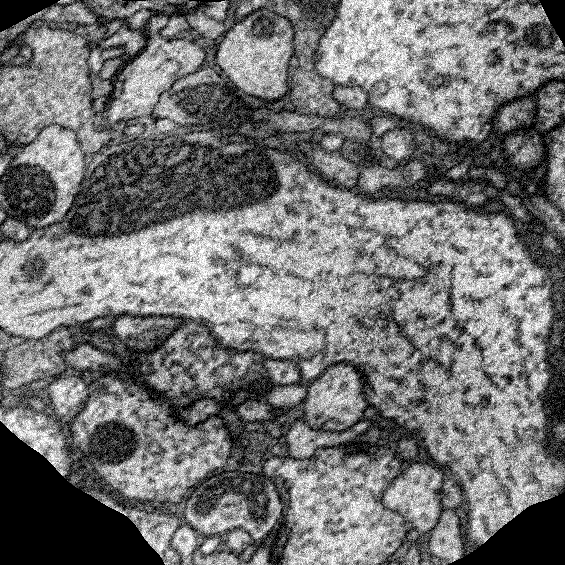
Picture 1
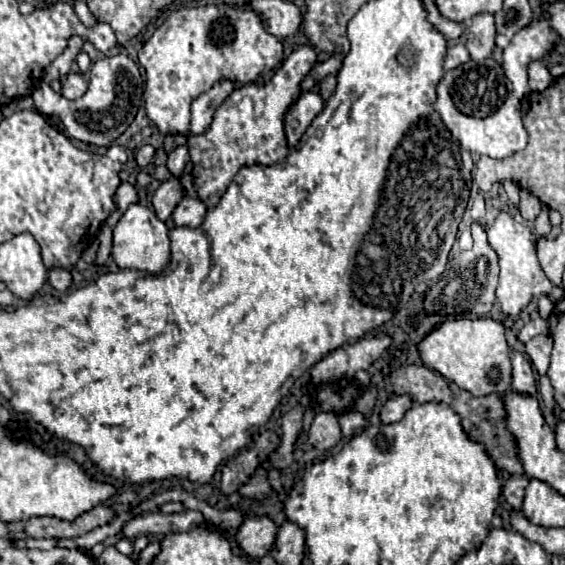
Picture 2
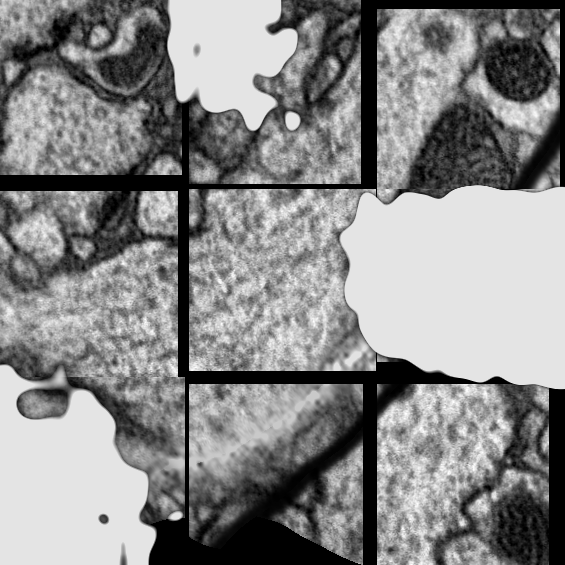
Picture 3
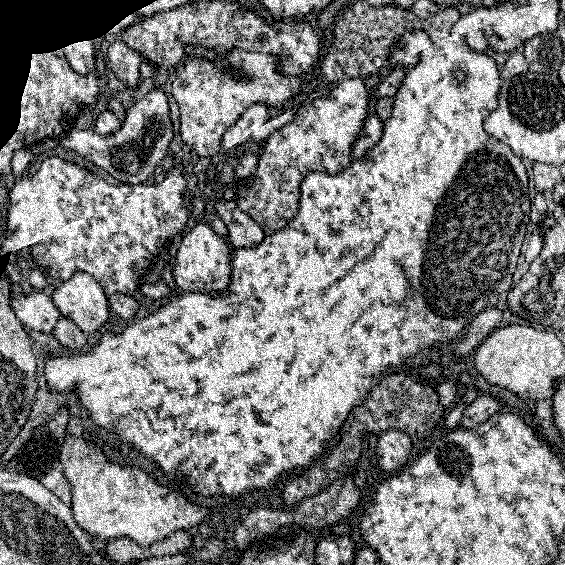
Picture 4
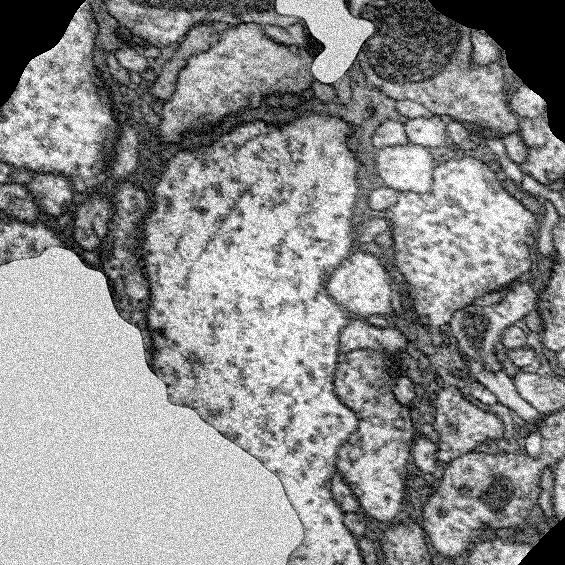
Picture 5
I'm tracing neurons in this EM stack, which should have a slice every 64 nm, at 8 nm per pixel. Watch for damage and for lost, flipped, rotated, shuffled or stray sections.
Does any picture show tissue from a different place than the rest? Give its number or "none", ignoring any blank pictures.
none

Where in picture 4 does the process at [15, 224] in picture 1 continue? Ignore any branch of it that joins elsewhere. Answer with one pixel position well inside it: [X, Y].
[516, 67]

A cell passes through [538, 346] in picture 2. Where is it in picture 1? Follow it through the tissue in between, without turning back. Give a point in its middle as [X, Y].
[216, 6]

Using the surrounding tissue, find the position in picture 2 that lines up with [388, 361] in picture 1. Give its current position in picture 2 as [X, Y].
[145, 307]

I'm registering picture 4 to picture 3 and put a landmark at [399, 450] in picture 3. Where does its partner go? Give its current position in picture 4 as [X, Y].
[459, 530]

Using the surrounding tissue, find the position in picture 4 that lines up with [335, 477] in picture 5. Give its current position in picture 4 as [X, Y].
[361, 153]

